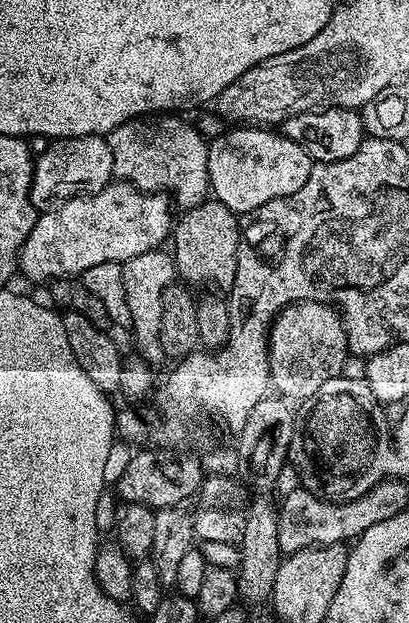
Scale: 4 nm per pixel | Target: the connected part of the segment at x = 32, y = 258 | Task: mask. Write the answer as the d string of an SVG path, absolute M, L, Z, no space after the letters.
M112 181L94 195L83 195L59 203L55 210L41 212L34 222L32 233L28 233L20 256L21 274L26 274L34 283L45 284L56 279L81 277L85 271L92 269L92 265L123 264L132 257L140 257L140 253L159 250L165 244L162 242L165 239L167 242L172 235L170 207L171 200L165 194L140 191L132 184L121 181Z

